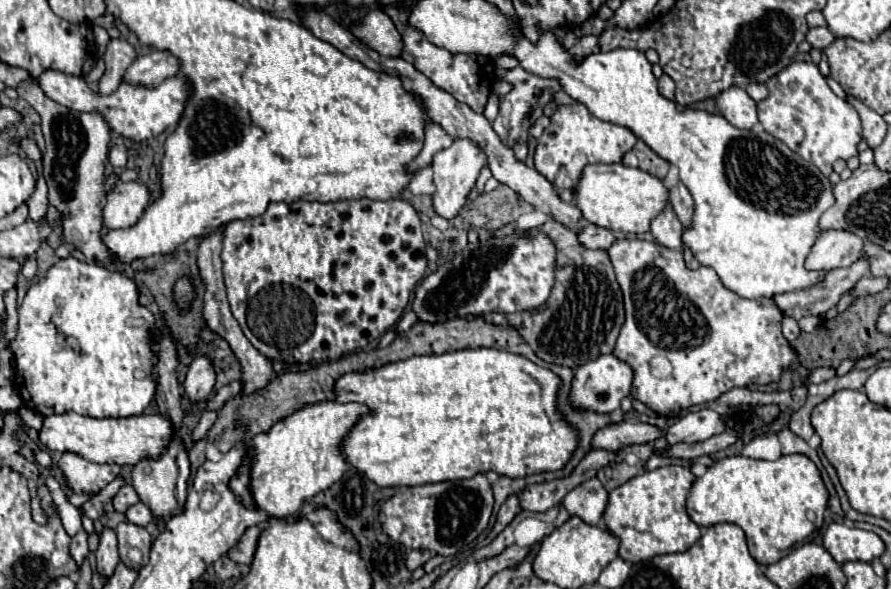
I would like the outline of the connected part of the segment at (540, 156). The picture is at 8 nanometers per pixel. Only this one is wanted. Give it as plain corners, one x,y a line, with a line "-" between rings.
581,104
559,106
557,112
551,116
551,124
545,128
545,132
539,138
539,146
535,150
535,168
545,178
549,178
553,186
573,188
585,164
621,162
621,158
635,146
635,142
637,138
633,136
631,130
595,118

